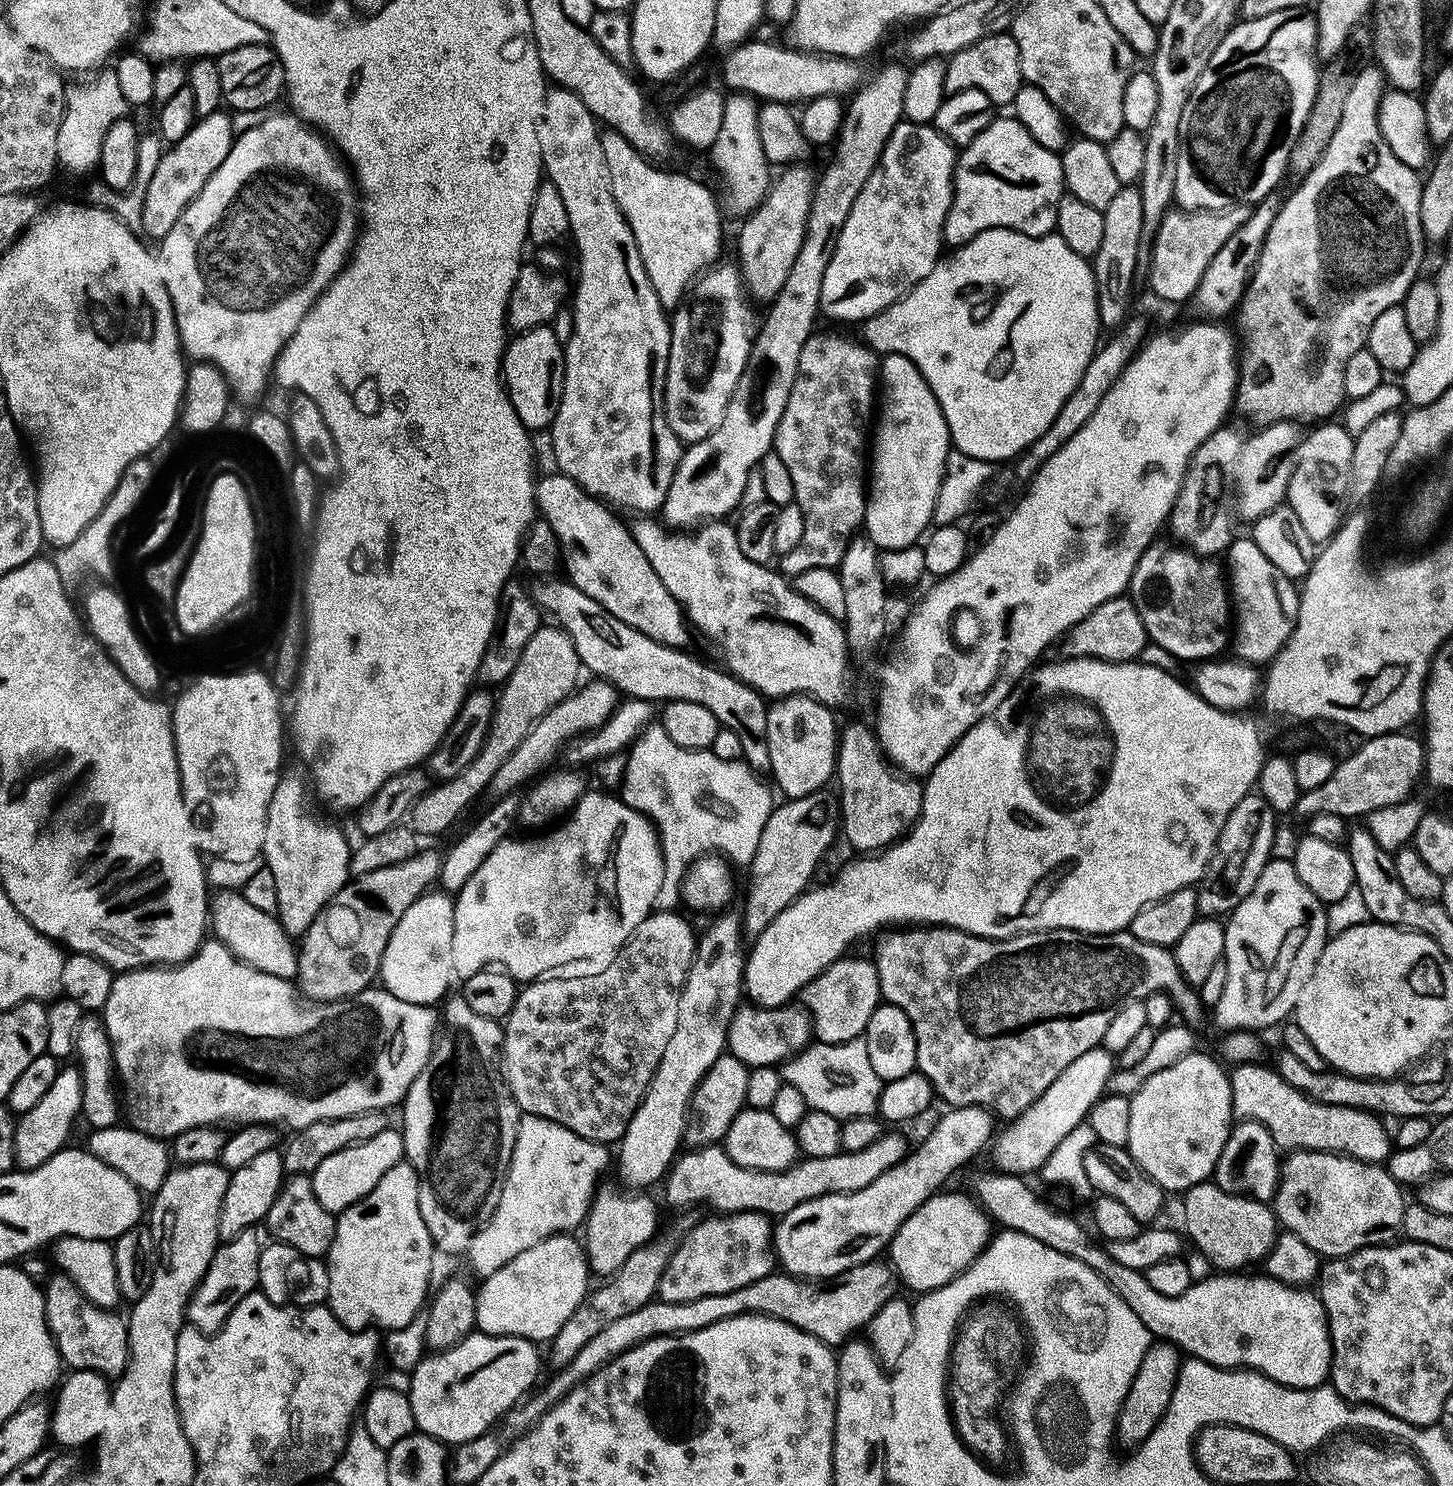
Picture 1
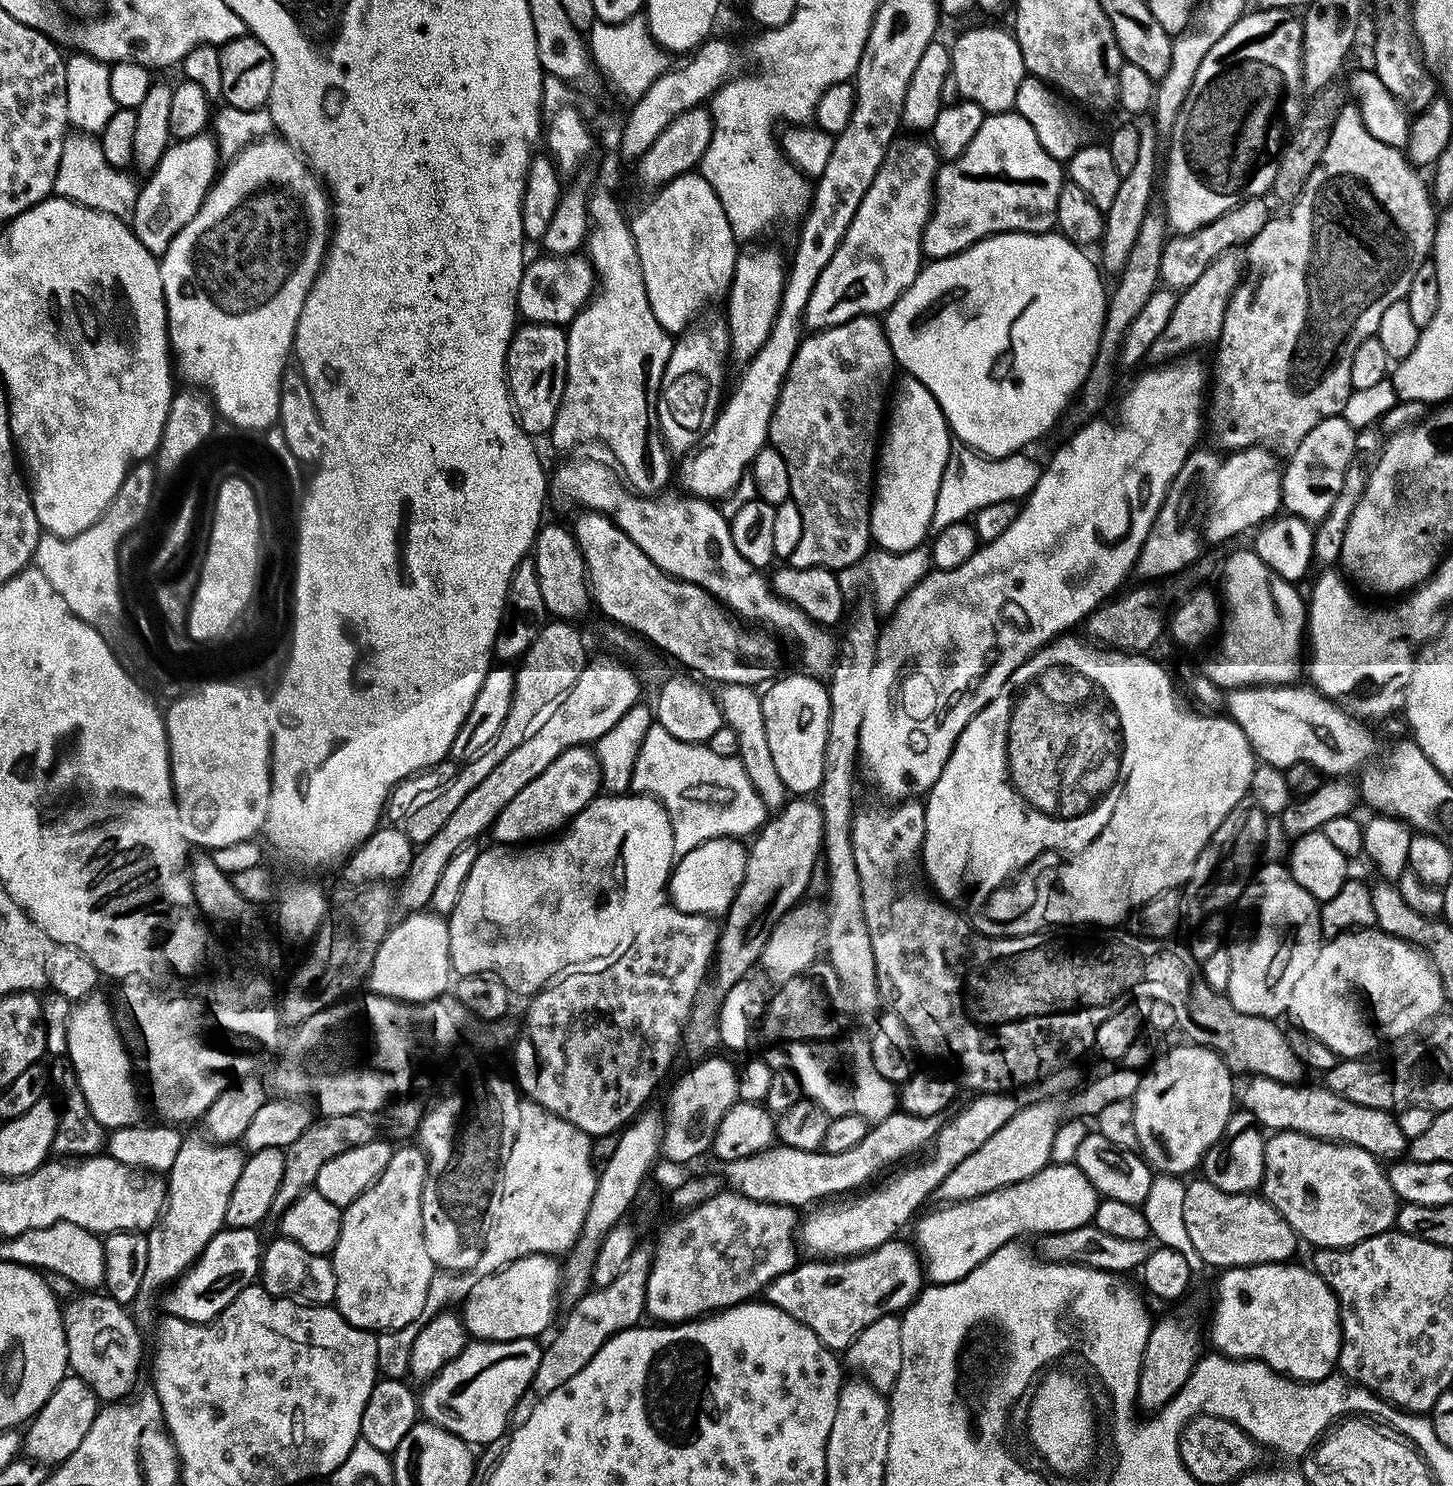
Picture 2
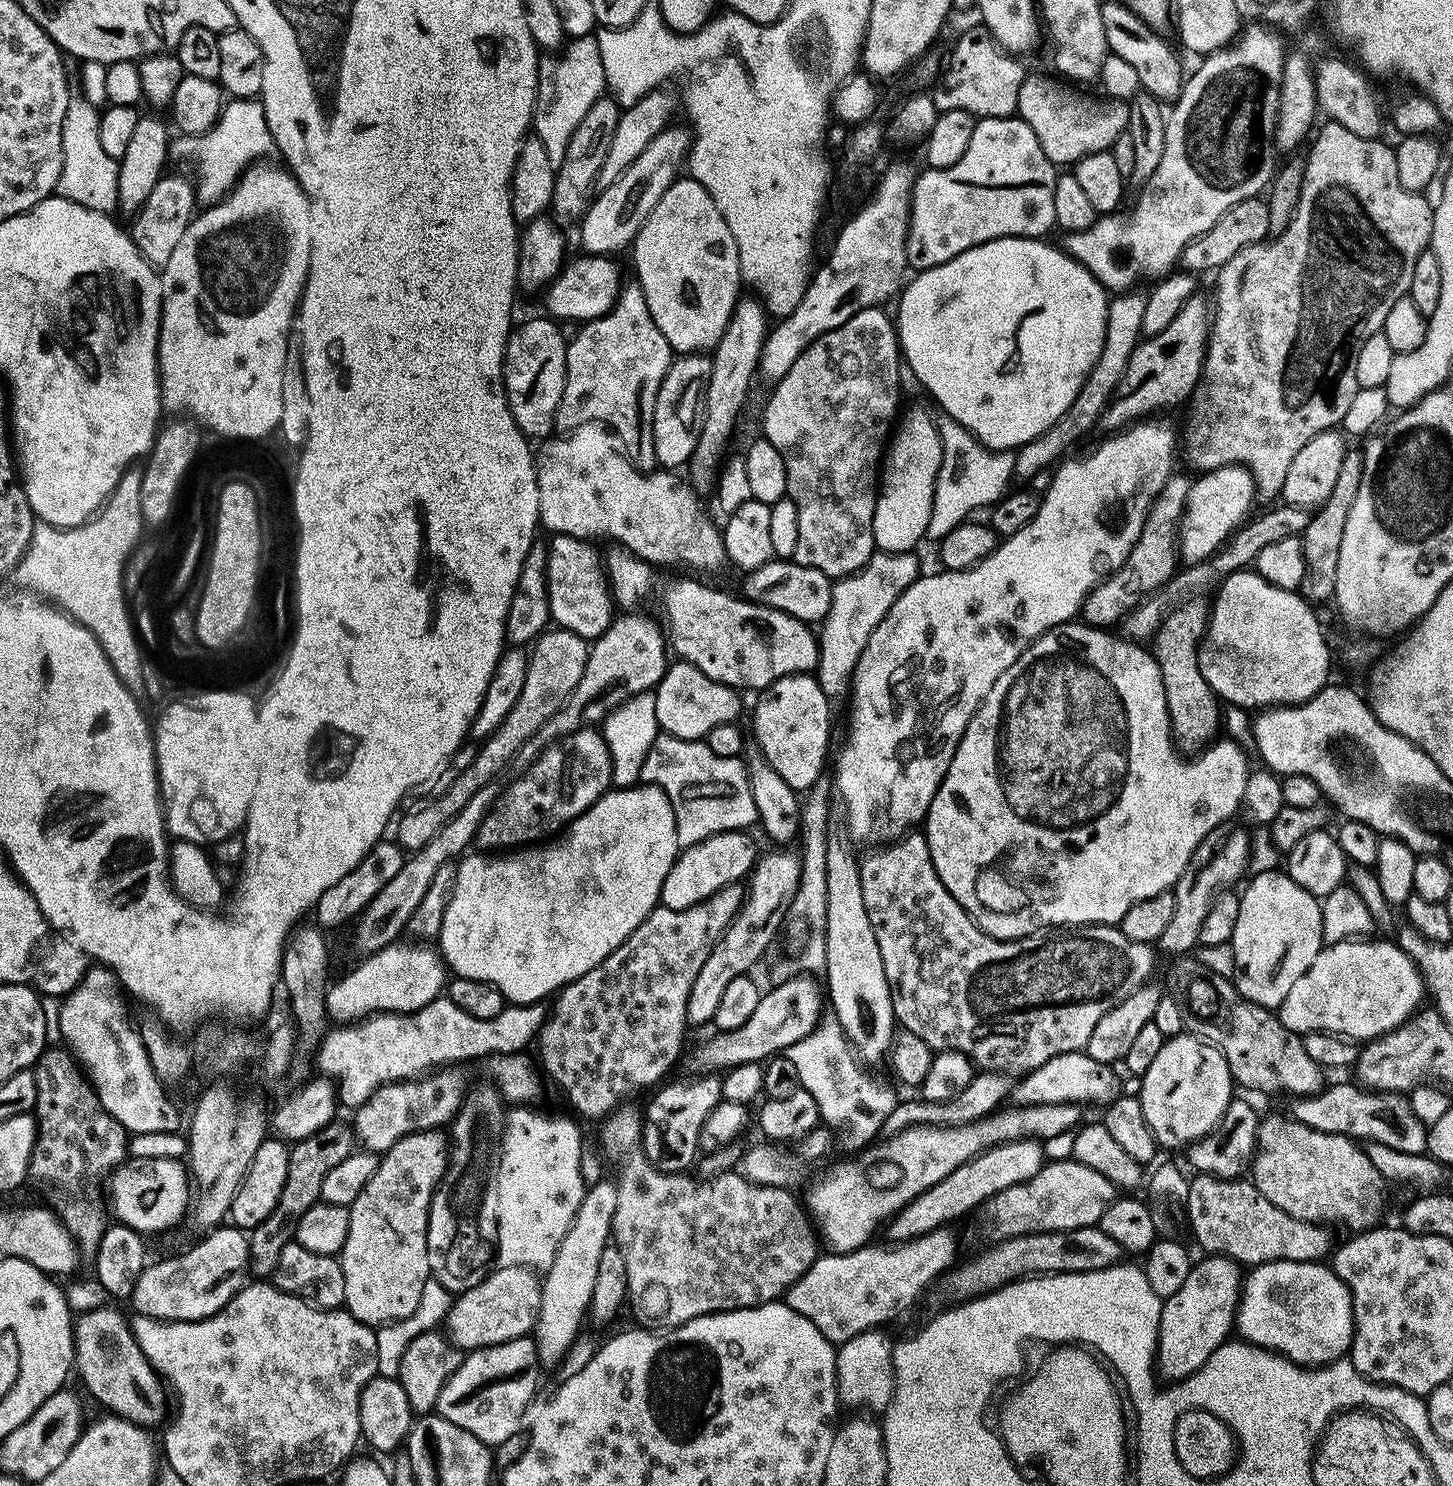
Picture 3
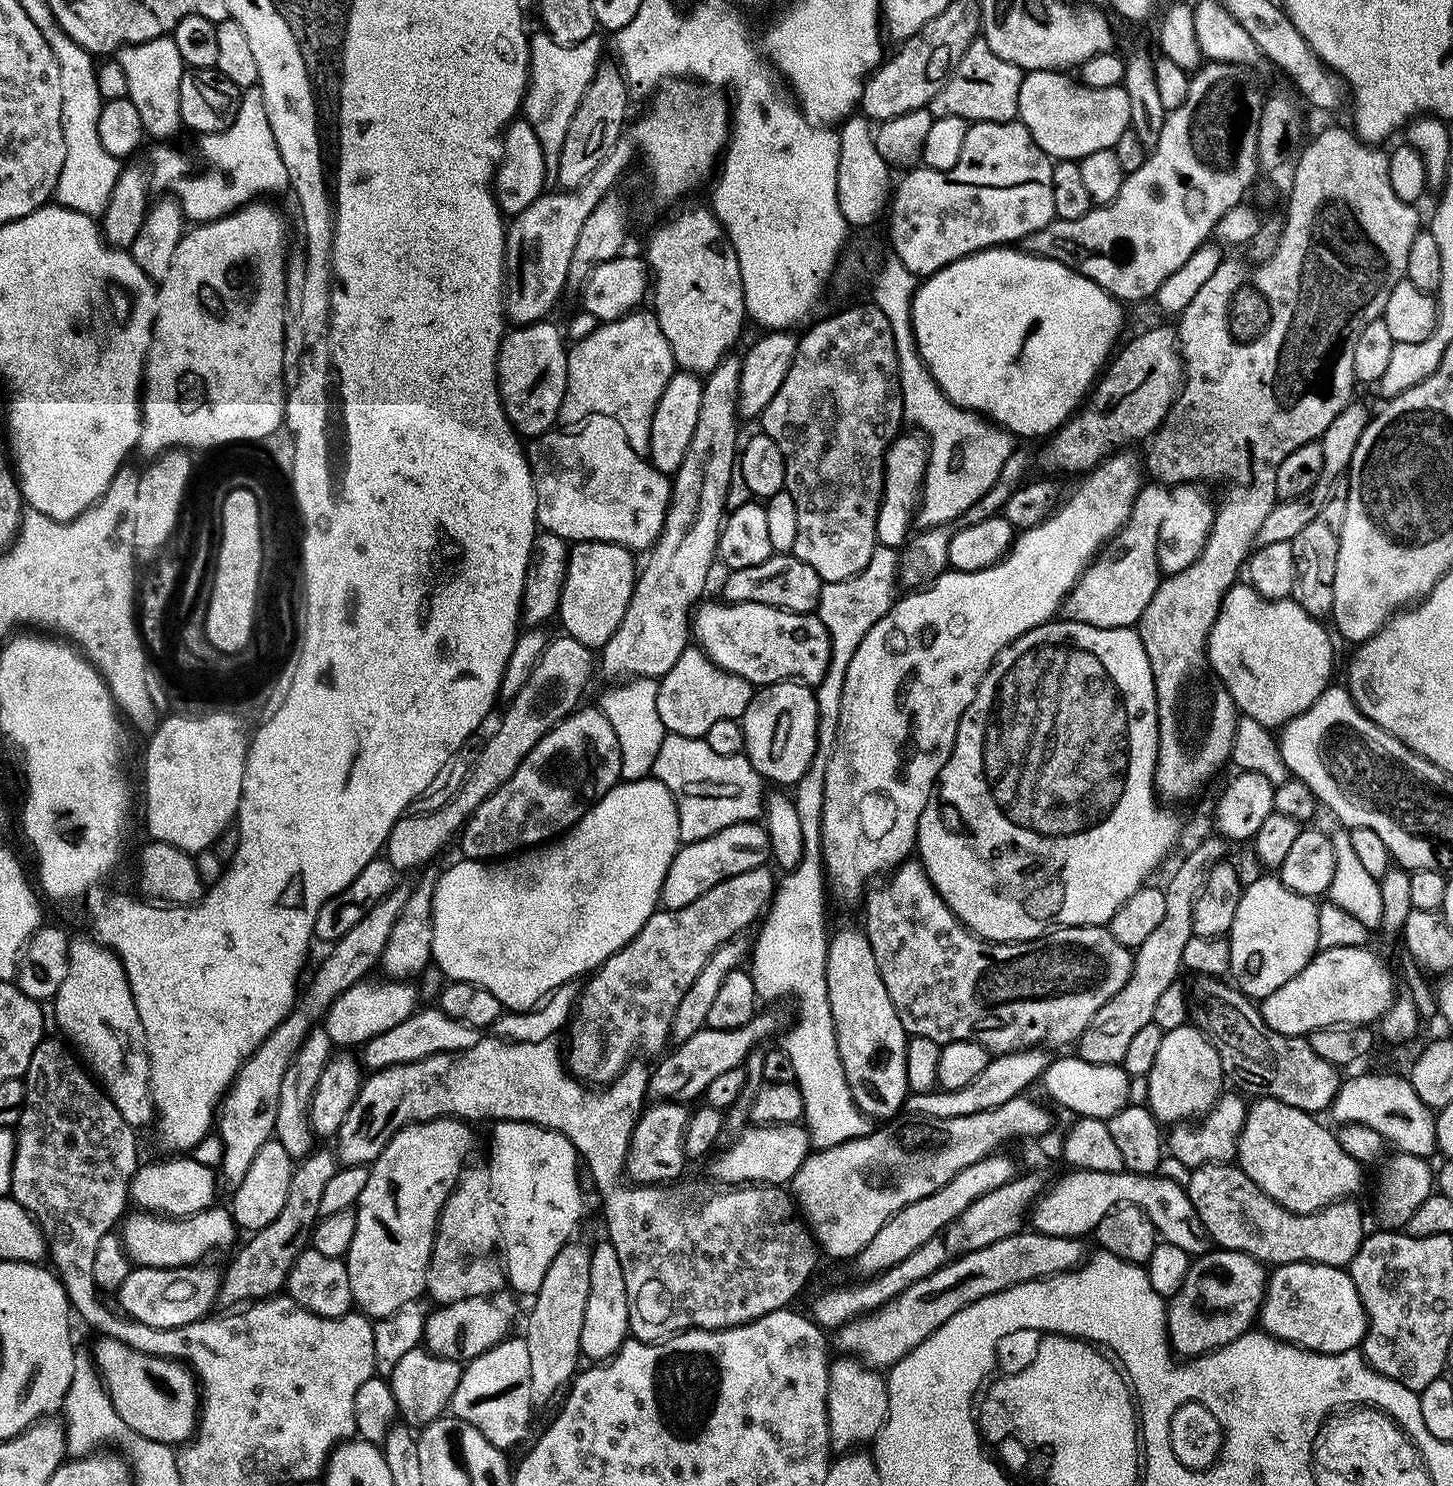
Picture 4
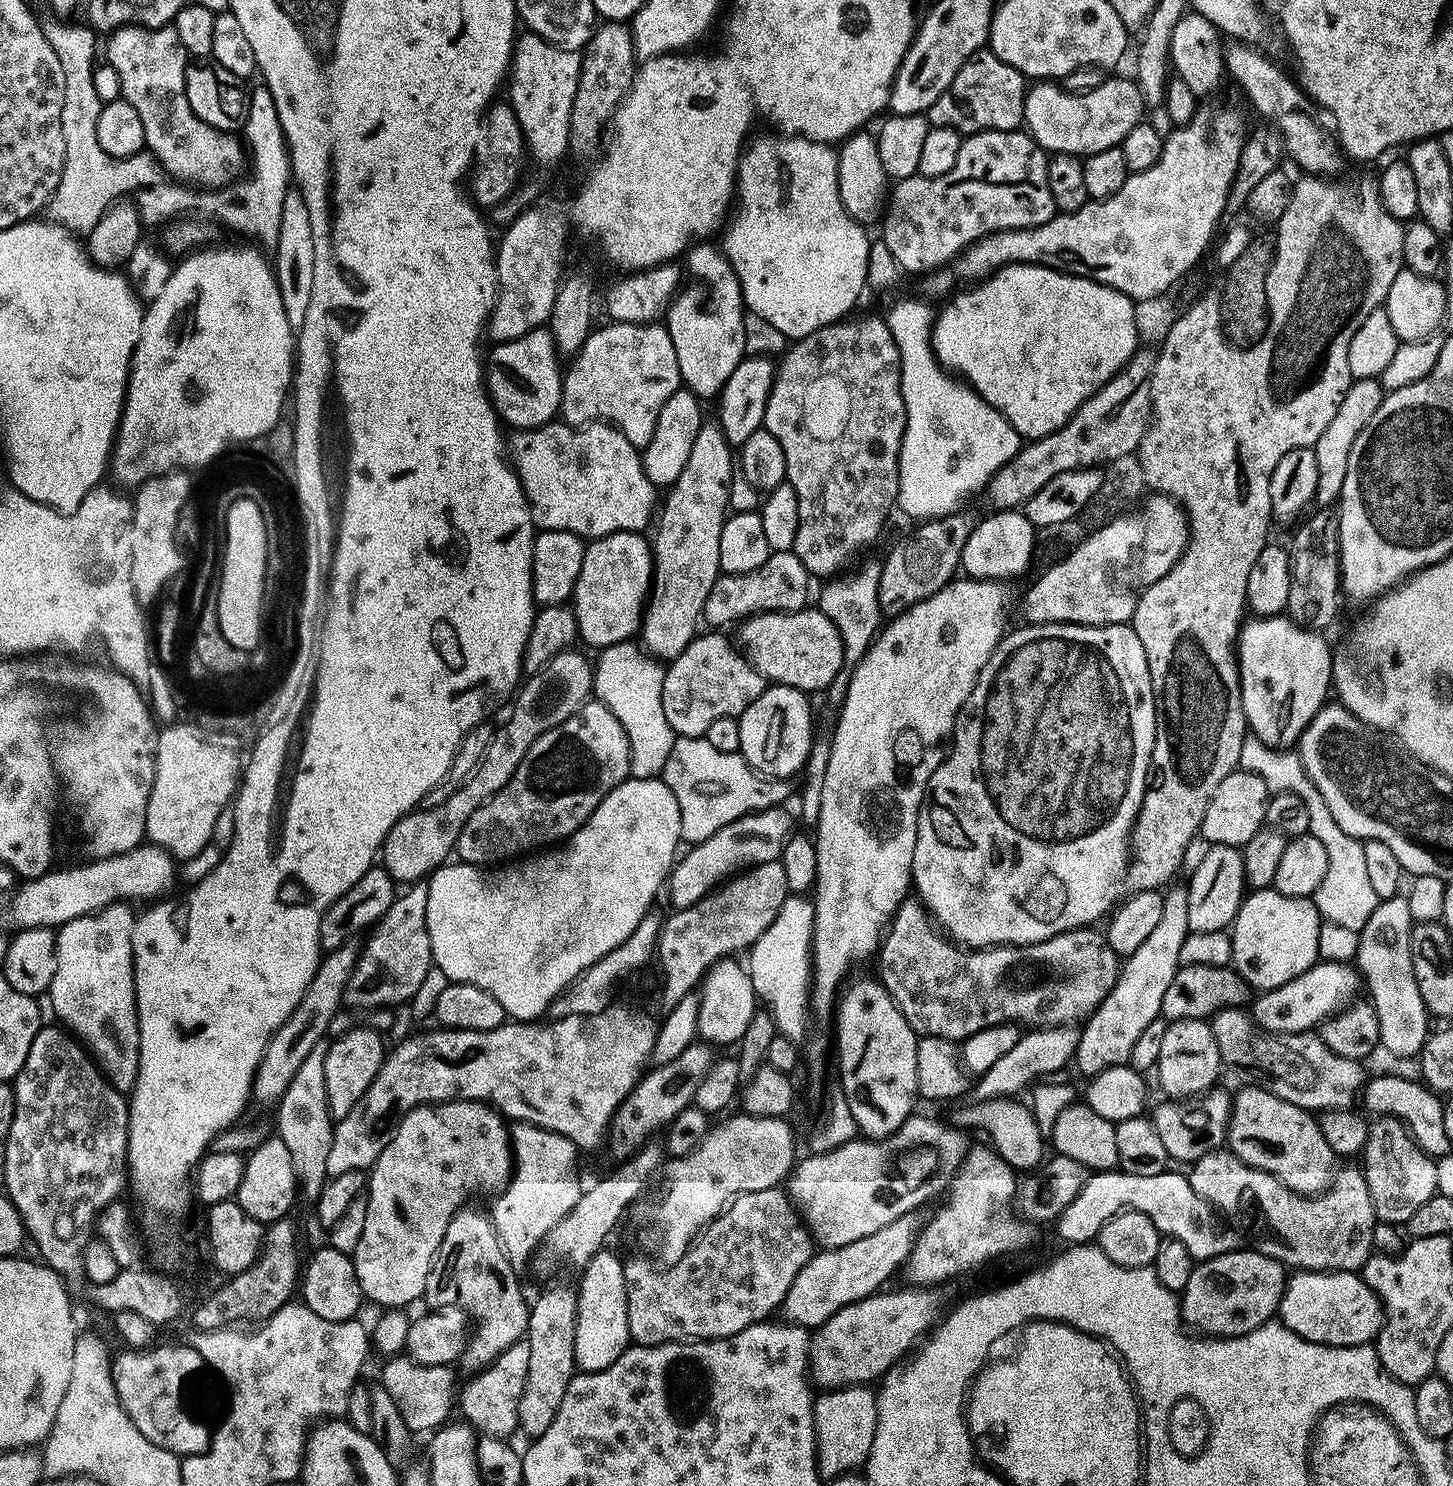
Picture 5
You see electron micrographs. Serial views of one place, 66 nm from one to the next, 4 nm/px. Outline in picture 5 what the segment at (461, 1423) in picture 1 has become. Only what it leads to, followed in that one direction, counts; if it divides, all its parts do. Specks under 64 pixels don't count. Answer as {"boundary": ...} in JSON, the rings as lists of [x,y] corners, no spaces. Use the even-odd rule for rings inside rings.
{"boundary":[[[524,1342],[512,1344],[510,1350],[499,1353],[485,1372],[480,1372],[468,1385],[463,1385],[458,1396],[458,1408],[464,1411],[463,1419],[485,1436],[508,1438],[520,1420],[523,1390],[529,1369],[530,1347]]]}

